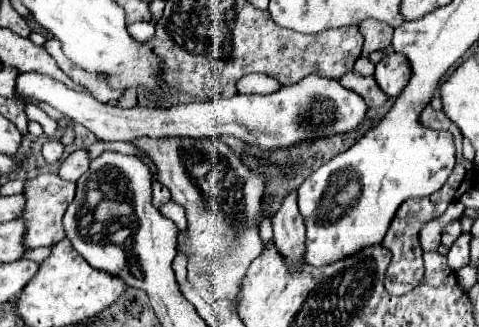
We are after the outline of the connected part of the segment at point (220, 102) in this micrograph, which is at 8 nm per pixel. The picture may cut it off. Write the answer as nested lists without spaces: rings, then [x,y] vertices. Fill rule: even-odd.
[[[20,73],[16,77],[16,91],[34,97],[50,107],[58,109],[62,115],[70,117],[74,123],[82,123],[102,141],[132,141],[138,137],[218,137],[232,135],[262,151],[272,151],[276,147],[290,147],[306,139],[316,139],[320,135],[336,135],[356,129],[366,111],[366,101],[342,87],[336,79],[308,75],[302,81],[282,87],[272,95],[234,95],[230,99],[212,99],[206,103],[176,105],[172,109],[148,109],[132,107],[120,109],[114,105],[98,103],[94,97],[68,89],[64,83],[50,79],[42,73]]]

